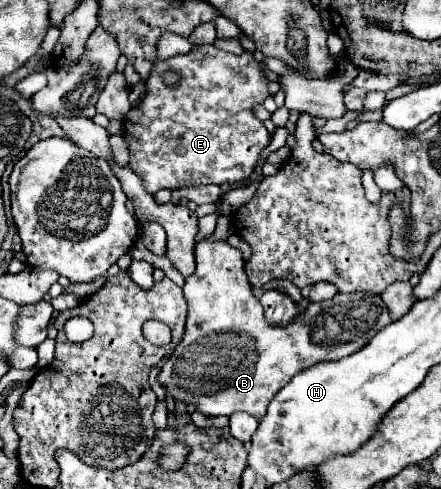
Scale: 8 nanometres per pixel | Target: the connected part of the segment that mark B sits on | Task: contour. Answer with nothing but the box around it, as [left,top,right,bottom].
[158,240,390,418]

